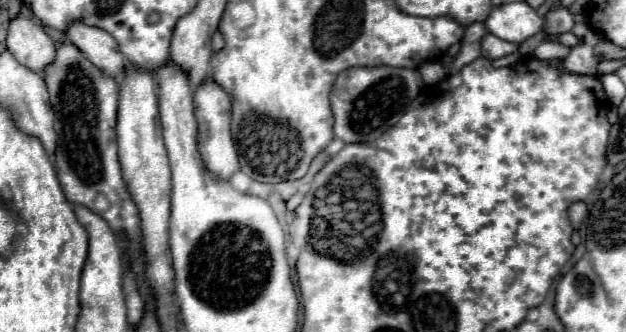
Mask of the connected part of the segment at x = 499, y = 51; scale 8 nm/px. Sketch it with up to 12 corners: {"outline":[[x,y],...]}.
{"outline":[[487,34],[481,42],[489,60],[513,54],[519,46]]}

